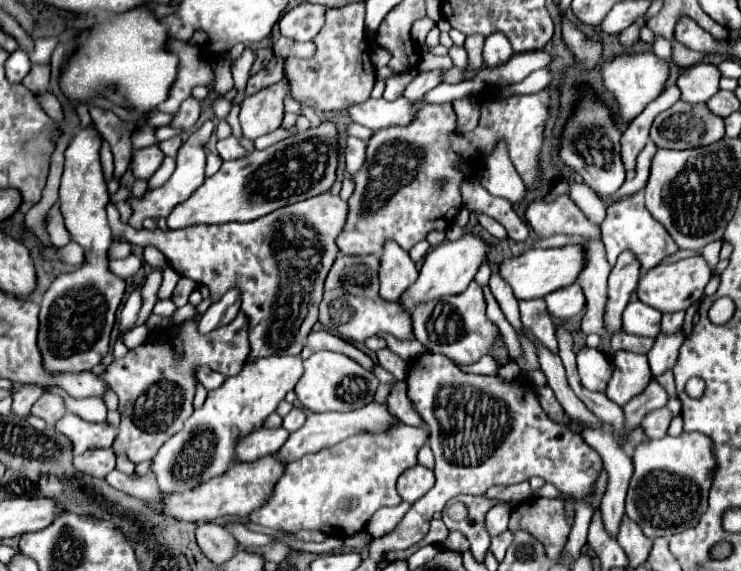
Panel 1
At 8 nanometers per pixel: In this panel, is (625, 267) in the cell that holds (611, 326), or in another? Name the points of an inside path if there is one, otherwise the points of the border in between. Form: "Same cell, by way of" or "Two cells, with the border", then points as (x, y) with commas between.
Same cell, by way of (622, 298)

